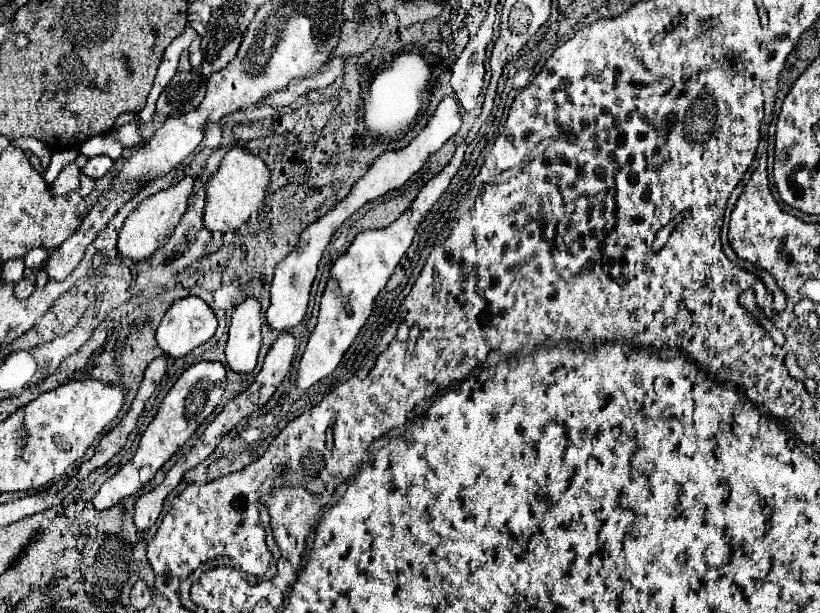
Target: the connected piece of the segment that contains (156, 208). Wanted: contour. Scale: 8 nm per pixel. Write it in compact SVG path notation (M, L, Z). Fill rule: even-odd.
M183 178L181 182L177 182L175 186L171 186L169 190L163 190L155 196L149 196L145 202L139 204L137 210L133 210L129 214L129 218L125 220L123 228L119 230L119 240L117 240L117 250L123 258L131 258L131 260L145 260L149 258L151 252L155 252L157 248L161 248L167 238L171 236L171 232L175 230L175 226L179 224L181 216L187 210L187 198L193 192L193 178Z

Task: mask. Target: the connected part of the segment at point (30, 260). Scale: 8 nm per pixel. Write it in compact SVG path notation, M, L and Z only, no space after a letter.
M31 248L23 256L23 264L27 270L43 270L49 262L49 252L45 248Z

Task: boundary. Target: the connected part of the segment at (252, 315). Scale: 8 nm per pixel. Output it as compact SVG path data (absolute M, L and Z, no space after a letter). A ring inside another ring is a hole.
M247 298L231 316L229 340L225 348L227 364L237 374L249 374L257 366L261 348L261 306L255 298Z

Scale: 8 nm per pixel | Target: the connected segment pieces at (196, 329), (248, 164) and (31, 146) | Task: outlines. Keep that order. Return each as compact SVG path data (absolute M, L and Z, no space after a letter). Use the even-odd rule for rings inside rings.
M187 296L183 300L177 300L167 310L167 314L163 316L163 320L157 328L157 344L159 344L159 348L163 350L165 356L177 360L177 358L187 356L197 346L205 344L215 334L215 330L217 330L217 318L215 318L213 310L201 298Z
M235 146L229 150L219 166L219 170L209 178L207 182L207 198L205 198L205 210L203 210L203 222L205 228L215 232L227 232L227 230L237 230L243 226L267 200L267 186L269 186L269 170L251 152L245 148Z
M15 138L15 140L11 140L17 148L21 148L21 150L25 150L25 152L31 152L31 154L35 154L35 156L49 156L51 152L49 152L49 148L43 144L43 142L39 142L39 140L35 140L35 138Z

